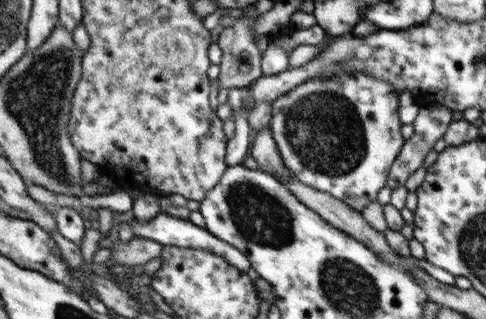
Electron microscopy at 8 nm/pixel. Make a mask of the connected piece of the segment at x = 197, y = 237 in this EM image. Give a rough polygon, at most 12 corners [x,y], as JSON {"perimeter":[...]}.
{"perimeter":[[159,214],[132,221],[135,238],[208,250],[242,272],[250,261],[188,220]]}

